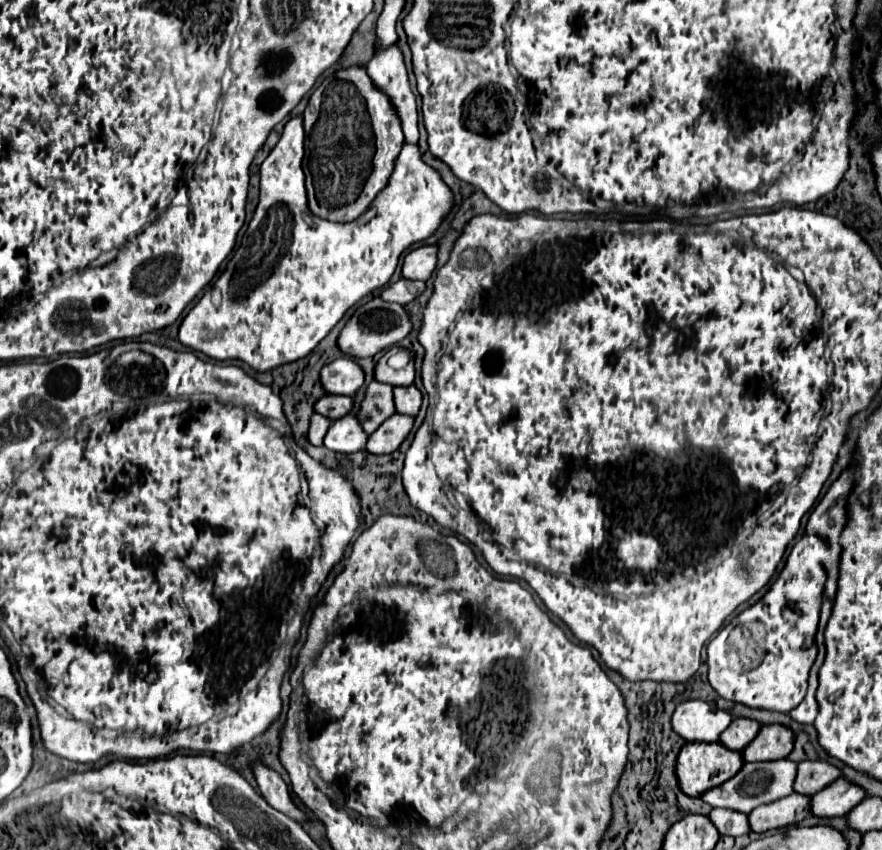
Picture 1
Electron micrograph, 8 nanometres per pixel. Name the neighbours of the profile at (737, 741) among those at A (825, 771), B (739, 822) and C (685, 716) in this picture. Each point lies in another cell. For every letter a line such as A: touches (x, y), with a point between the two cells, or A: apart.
A: apart
B: apart
C: touches (725, 729)

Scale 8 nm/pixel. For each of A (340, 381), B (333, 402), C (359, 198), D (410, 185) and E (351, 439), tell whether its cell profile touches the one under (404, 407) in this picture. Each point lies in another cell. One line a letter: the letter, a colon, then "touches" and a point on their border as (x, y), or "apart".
A: apart
B: apart
C: apart
D: apart
E: apart

